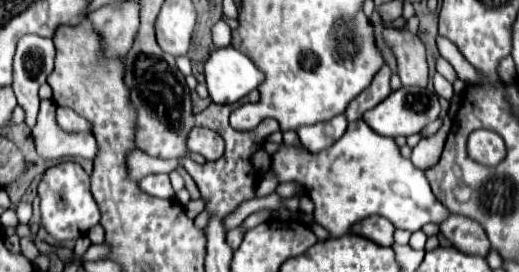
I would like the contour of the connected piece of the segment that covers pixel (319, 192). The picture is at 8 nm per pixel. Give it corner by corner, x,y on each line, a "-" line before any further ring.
362,119
348,123
346,133
320,153
282,143
272,155
270,171
276,175
278,183
296,181
308,191
308,197
316,207
316,223
330,231
332,237
346,235
356,221
370,215
382,215
396,229
406,231
418,231
426,223
440,225
446,215
450,215
430,191
424,171
400,155
394,139
378,135

